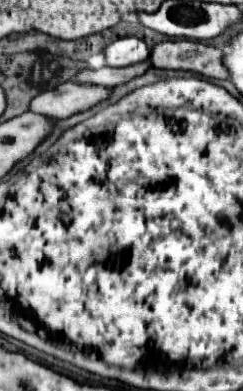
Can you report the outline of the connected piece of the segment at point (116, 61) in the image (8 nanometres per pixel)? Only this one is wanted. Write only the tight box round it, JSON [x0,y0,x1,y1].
[103,36,149,68]

